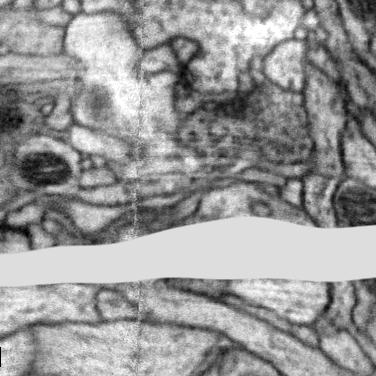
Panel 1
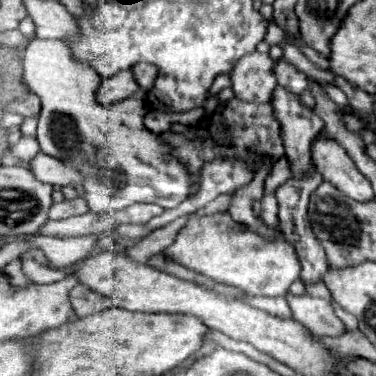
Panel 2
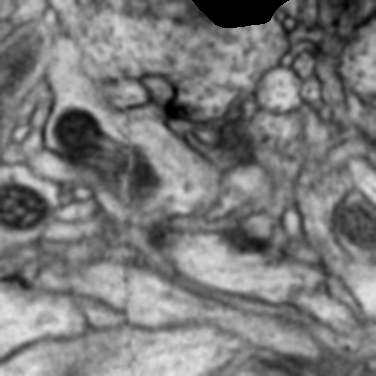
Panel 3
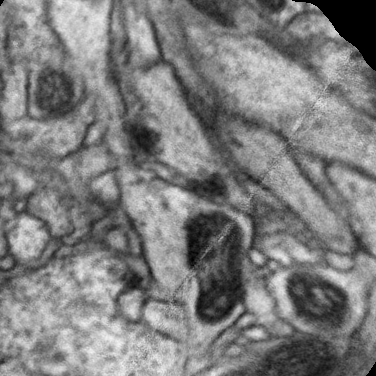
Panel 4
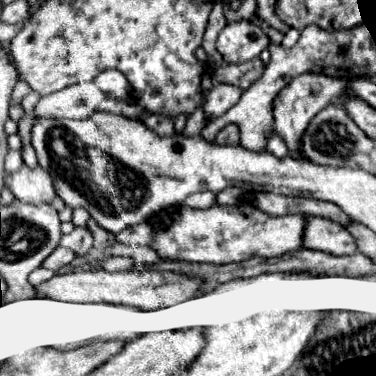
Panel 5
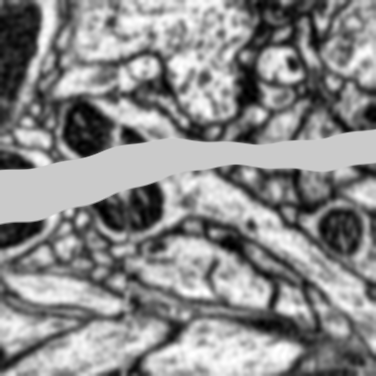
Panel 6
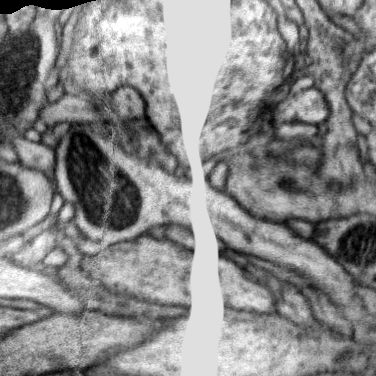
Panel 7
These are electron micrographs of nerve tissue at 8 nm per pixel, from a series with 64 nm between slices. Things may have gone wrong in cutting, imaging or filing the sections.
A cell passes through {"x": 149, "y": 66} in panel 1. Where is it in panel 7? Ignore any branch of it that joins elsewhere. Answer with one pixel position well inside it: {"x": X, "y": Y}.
{"x": 76, "y": 108}

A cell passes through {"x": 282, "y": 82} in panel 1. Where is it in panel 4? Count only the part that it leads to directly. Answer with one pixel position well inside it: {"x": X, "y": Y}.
{"x": 26, "y": 236}

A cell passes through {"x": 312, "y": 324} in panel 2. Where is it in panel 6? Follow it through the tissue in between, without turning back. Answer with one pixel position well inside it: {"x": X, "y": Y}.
{"x": 290, "y": 303}

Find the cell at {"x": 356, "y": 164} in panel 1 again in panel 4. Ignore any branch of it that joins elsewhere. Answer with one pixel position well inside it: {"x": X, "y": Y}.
{"x": 11, "y": 105}

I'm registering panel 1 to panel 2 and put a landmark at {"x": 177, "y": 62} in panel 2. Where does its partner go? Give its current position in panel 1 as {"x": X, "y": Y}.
{"x": 215, "y": 44}

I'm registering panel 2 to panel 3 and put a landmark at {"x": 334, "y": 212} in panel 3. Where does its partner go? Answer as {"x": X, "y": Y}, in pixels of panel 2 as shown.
{"x": 308, "y": 199}

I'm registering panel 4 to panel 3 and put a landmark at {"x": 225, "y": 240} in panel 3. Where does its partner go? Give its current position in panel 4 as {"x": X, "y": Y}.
{"x": 153, "y": 149}

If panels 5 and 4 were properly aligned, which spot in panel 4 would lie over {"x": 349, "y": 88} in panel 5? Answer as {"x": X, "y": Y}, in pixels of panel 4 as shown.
{"x": 1, "y": 111}

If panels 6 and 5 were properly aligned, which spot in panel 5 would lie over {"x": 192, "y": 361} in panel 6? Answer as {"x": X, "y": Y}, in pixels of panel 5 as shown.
{"x": 245, "y": 353}

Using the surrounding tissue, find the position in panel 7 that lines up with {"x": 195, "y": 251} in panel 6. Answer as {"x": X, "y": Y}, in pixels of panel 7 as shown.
{"x": 169, "y": 256}

